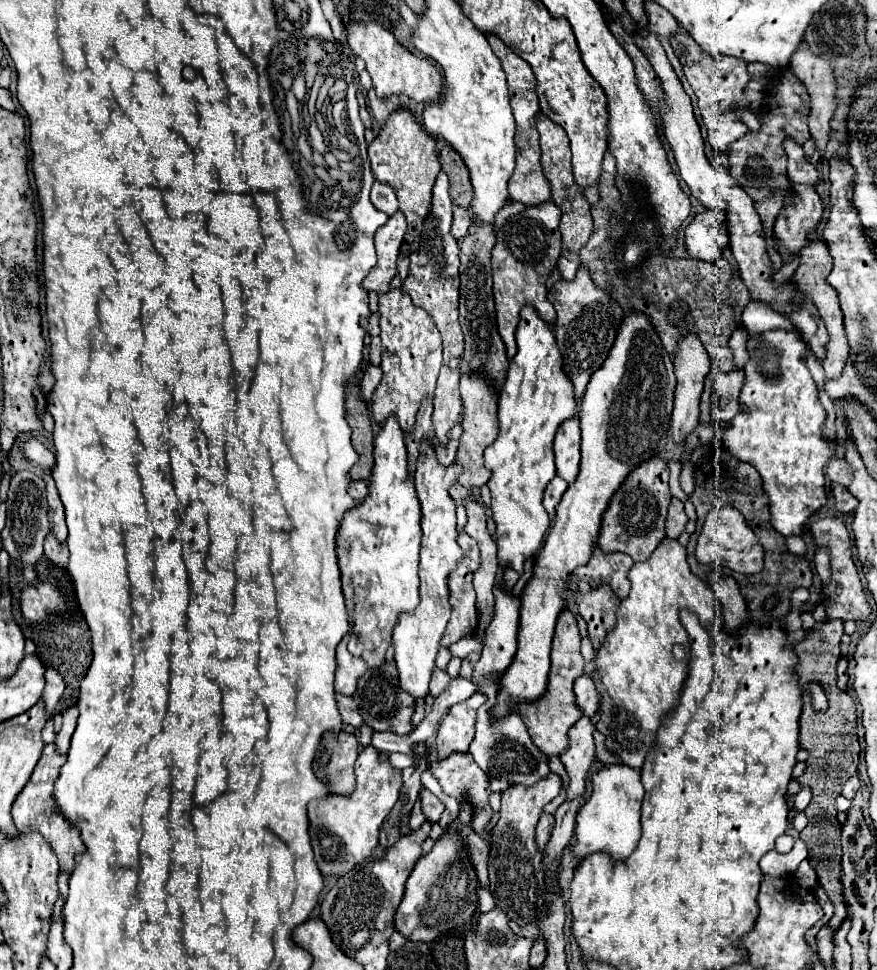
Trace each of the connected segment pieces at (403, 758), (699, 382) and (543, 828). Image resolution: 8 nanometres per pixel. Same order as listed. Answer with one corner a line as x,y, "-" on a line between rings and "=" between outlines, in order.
381,752
380,758
382,761
388,761
393,767
396,767
400,770
415,765
415,758
409,757
403,753
=
688,333
678,341
678,349
674,353
674,375
676,375
676,391
674,391
674,411
672,411
672,437
676,443
684,443
686,435
690,435
700,423
700,395
704,389
704,379
710,371
710,359
706,349
700,345
694,333
=
542,813
542,815
540,815
540,821
538,821
538,825
536,825
536,845
538,845
540,851
542,851
542,849
546,847
546,843
550,841
552,829
554,829
554,815

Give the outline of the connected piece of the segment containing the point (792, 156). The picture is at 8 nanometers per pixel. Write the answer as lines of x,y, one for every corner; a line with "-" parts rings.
784,139
784,153
788,157
788,177
790,183
804,183
804,185
818,185
818,171
806,159
802,145
794,143
792,139

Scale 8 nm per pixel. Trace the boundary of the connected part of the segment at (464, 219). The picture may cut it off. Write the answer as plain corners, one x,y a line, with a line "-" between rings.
454,207
452,215
454,215
454,219
452,219
452,235
456,239
460,239
460,237
464,237
468,233
470,217
468,217
468,213
462,207

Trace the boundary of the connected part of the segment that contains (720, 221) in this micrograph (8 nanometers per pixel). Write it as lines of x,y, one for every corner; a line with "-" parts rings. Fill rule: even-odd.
706,209
698,213
692,223
686,227
686,251
694,259
702,261
716,261
720,257
720,251
724,251
730,245
728,227
726,227
726,213
724,209

